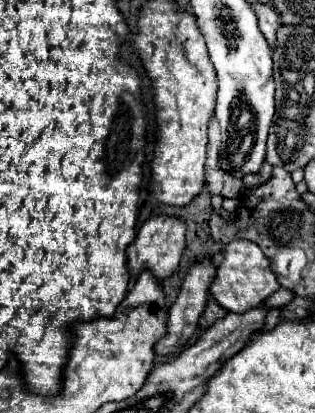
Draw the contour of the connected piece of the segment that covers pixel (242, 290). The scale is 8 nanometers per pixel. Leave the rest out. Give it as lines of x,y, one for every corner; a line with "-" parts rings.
233,240
225,248
225,260
217,268
217,276
211,284
213,298
229,312
247,312
255,306
261,306
273,292
277,292
281,284
277,282
275,272
271,270
269,258
261,252
255,242
249,240

